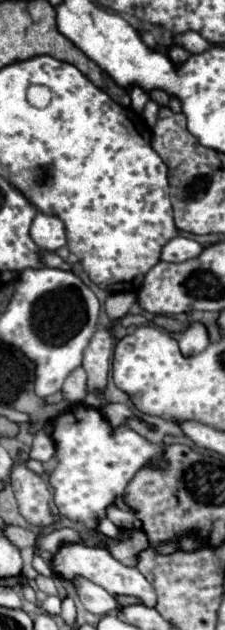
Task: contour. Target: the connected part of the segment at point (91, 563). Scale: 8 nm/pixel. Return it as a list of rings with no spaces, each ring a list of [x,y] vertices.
[[[61,543],[59,551],[51,559],[51,569],[59,577],[63,577],[63,579],[67,579],[71,583],[77,577],[85,577],[85,579],[89,579],[89,581],[93,581],[97,585],[103,585],[111,595],[135,595],[147,607],[155,607],[155,603],[157,603],[153,585],[135,567],[123,565],[107,549],[101,549],[101,547],[87,547],[87,545],[81,545],[81,543]]]

